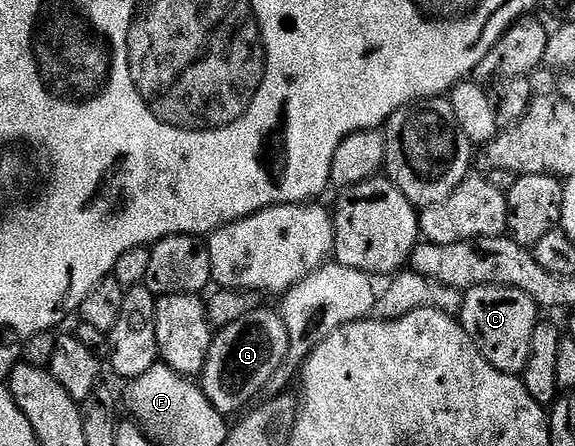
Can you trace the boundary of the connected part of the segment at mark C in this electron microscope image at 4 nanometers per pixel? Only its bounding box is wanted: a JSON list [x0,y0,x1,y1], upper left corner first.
[458,285,538,375]

